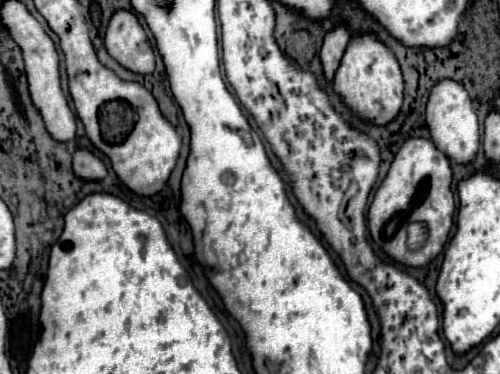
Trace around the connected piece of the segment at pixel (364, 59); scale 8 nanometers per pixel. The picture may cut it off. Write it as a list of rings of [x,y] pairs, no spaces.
[[[373,34],[359,36],[349,42],[341,66],[335,74],[333,90],[341,96],[341,100],[351,108],[357,118],[377,126],[393,122],[403,104],[403,76],[399,64],[393,52]]]

